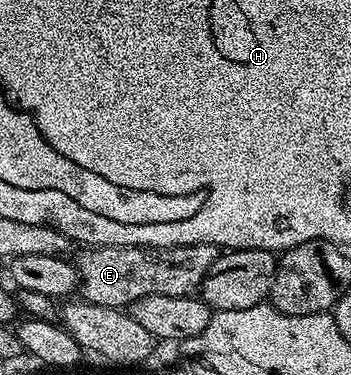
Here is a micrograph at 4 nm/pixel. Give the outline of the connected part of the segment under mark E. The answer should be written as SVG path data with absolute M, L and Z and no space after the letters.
M215 244L203 245L169 245L167 247L144 247L139 245L102 245L88 247L83 250L80 258L75 258L74 264L79 273L79 284L82 286L83 300L98 307L124 309L132 306L136 300L148 295L191 297L201 288L211 265L216 261L218 249Z

